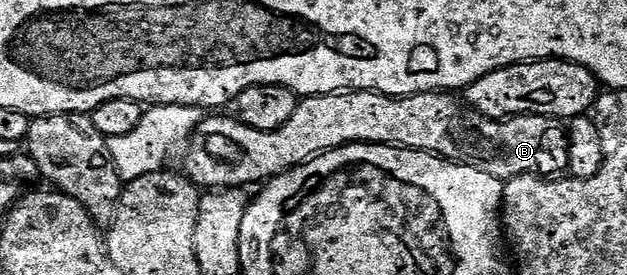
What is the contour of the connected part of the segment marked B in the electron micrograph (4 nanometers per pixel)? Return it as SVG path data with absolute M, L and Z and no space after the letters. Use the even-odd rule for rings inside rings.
M344 90L333 96L308 96L300 99L297 110L293 110L293 118L289 118L289 122L285 122L285 126L281 126L272 132L262 132L261 130L253 130L249 126L245 126L238 118L232 118L230 115L219 116L223 114L211 114L195 127L195 133L191 135L189 141L189 149L191 153L187 156L187 170L185 176L194 185L203 190L222 190L225 188L242 189L243 184L255 184L272 180L275 176L280 176L282 172L288 172L290 168L295 168L298 164L304 164L305 161L311 160L314 156L320 156L322 152L329 152L332 148L341 148L345 144L389 144L396 148L413 148L417 152L429 152L436 156L442 156L444 160L451 160L455 164L464 164L465 166L473 166L477 170L481 170L485 174L493 174L501 181L512 180L514 176L537 176L540 178L555 178L560 174L567 172L567 163L569 162L569 146L567 145L567 130L560 121L553 116L512 116L506 120L494 120L488 116L483 116L480 112L476 112L470 106L464 106L455 94L448 94L446 91L422 92L416 96L384 96L382 92L357 92L354 90Z

